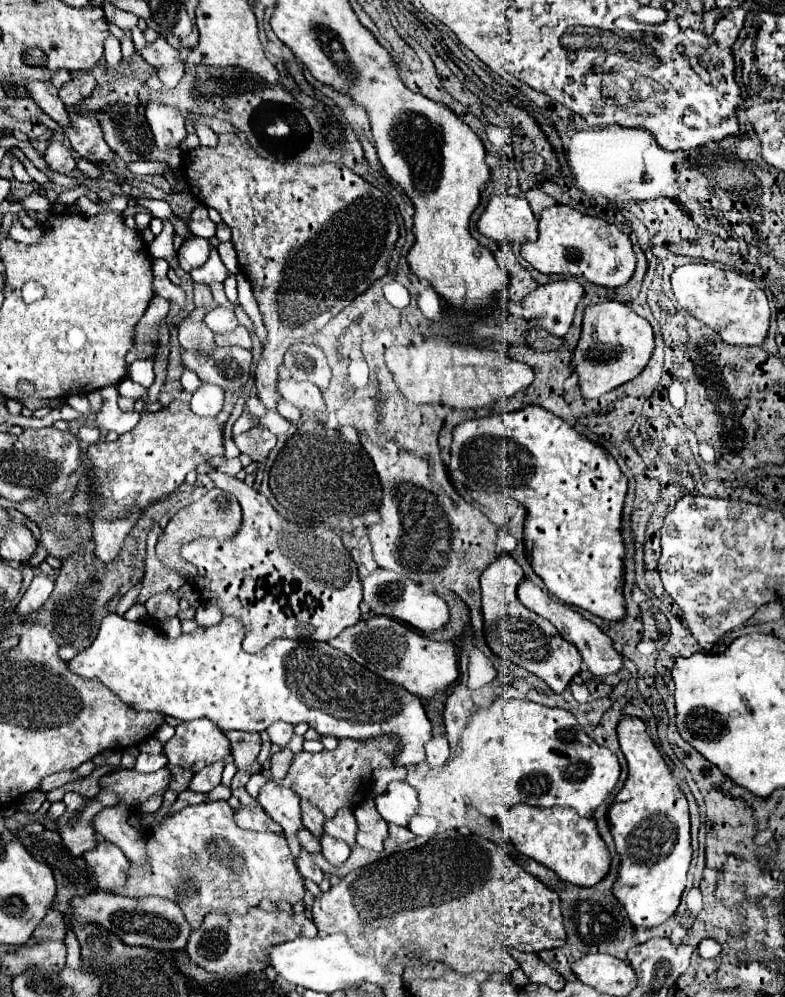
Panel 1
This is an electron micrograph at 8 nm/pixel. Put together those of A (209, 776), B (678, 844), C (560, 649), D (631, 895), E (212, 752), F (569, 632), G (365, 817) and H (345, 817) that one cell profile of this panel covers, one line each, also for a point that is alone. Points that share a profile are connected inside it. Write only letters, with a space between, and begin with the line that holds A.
A
B D
C
E
F
G
H

